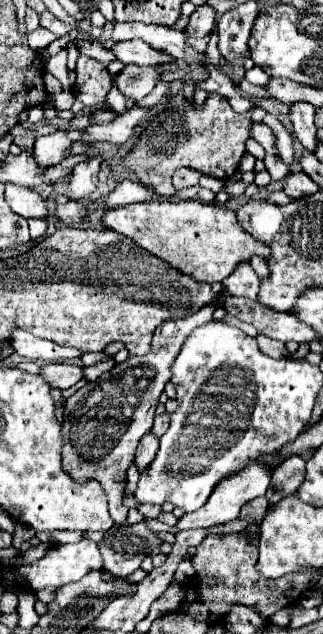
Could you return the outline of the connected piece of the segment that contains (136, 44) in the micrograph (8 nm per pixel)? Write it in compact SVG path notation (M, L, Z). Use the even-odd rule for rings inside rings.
M105 23L101 27L101 35L97 37L97 43L101 43L105 49L109 49L121 63L129 65L157 65L157 63L175 63L173 57L169 57L163 51L157 51L149 47L141 39L129 39L129 41L113 41L113 23Z

